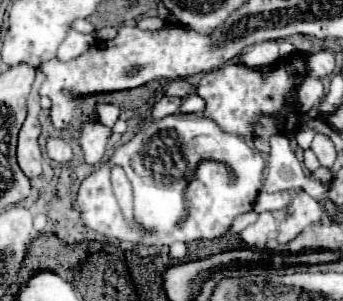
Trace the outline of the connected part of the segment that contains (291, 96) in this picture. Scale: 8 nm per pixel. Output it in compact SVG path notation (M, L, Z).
M294 54L286 60L282 60L282 66L274 72L254 72L248 66L242 64L228 64L220 70L208 72L196 92L206 100L206 110L204 116L212 118L222 130L230 134L238 134L242 138L252 138L254 124L260 116L270 114L276 116L280 122L280 128L294 126L294 114L298 112L296 108L296 86L302 82L306 68L304 68L304 58L300 54Z

